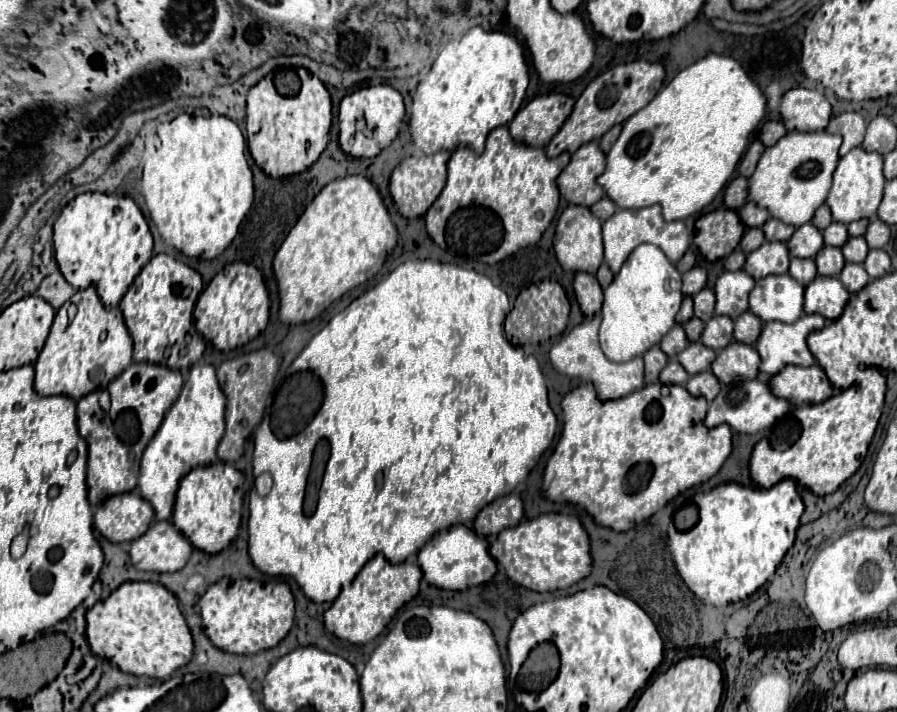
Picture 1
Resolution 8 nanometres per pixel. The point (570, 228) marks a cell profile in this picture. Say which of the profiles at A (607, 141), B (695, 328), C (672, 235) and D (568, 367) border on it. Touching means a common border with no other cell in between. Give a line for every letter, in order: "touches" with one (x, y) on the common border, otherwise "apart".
A: apart
B: apart
C: touches (602, 242)
D: apart

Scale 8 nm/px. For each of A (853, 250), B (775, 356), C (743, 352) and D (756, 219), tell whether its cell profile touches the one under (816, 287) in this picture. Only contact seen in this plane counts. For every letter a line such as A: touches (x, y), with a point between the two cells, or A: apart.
A: apart
B: touches (820, 315)
C: apart
D: apart

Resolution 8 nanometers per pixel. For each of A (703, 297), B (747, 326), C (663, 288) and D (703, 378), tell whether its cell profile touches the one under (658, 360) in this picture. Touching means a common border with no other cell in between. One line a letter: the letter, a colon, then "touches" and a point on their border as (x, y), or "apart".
A: apart
B: apart
C: touches (649, 349)
D: apart

